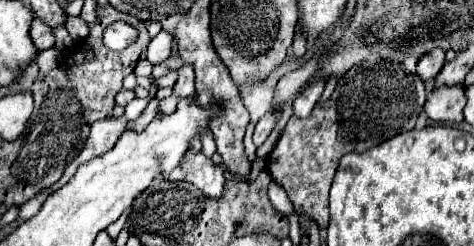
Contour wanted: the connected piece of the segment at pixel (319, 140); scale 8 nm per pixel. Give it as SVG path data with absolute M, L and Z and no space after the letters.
M366 60L350 68L338 80L332 96L322 106L316 106L306 120L298 120L298 118L288 120L280 140L266 158L266 168L274 178L274 182L278 182L286 190L290 202L298 212L306 212L312 220L318 222L320 228L328 228L330 222L328 190L338 170L340 158L348 152L364 152L372 146L378 146L384 140L394 138L396 134L412 130L418 114L424 108L424 102L426 102L426 86L416 74L410 74L402 64L390 60Z

